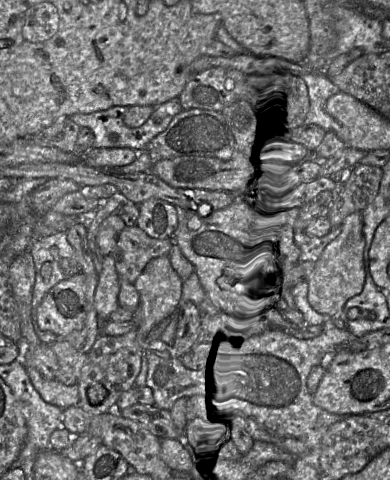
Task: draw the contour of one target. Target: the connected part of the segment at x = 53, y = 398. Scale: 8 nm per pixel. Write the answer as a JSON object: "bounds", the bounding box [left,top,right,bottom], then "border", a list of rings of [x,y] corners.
{"bounds":[26,366,79,409],"border":[[[28,366],[26,370],[31,383],[45,402],[56,405],[61,409],[78,405],[79,393],[77,383],[65,385],[55,379],[47,380],[33,367]]]}

